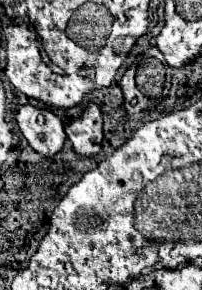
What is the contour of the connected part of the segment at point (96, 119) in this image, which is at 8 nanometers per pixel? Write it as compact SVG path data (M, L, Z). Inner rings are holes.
M90 102L82 114L64 126L66 136L72 142L74 150L82 156L92 156L100 152L102 146L102 112Z

